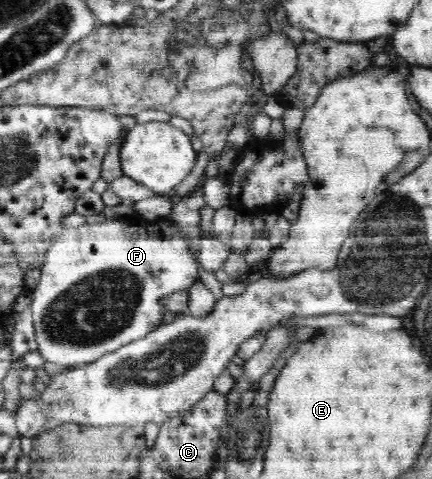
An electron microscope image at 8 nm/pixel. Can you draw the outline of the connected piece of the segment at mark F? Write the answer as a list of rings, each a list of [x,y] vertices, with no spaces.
[[[118,219],[92,224],[85,223],[79,227],[62,229],[60,236],[56,237],[54,243],[60,243],[60,245],[54,245],[56,249],[52,249],[52,253],[48,253],[48,261],[44,261],[44,273],[42,275],[34,274],[32,276],[30,285],[31,300],[27,305],[32,312],[35,339],[38,343],[37,350],[44,356],[44,360],[52,363],[58,363],[64,366],[92,364],[94,361],[100,360],[100,357],[103,357],[106,353],[116,352],[118,349],[124,348],[124,345],[132,344],[132,341],[147,337],[148,333],[154,331],[154,328],[160,325],[160,320],[163,318],[165,307],[162,301],[169,299],[176,293],[184,292],[198,279],[198,261],[196,261],[196,255],[190,249],[188,237],[184,237],[182,233],[180,235],[174,235],[172,239],[170,237],[164,237],[164,235],[160,235],[160,231],[154,231],[152,227],[148,227],[146,219],[144,221],[138,221],[138,223],[128,223],[128,220]]]

